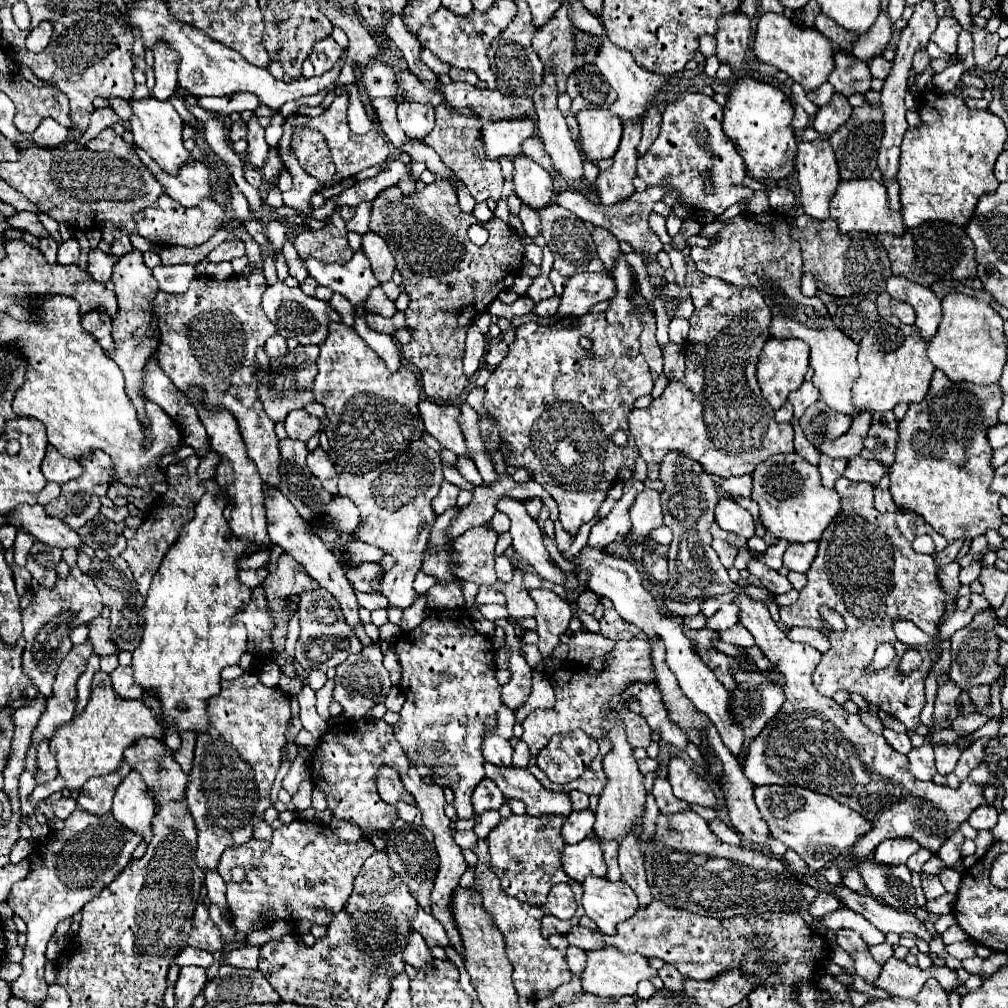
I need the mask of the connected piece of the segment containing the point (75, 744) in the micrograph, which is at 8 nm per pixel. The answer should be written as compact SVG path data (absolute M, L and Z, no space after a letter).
M97 670L91 682L91 700L83 714L63 724L51 738L49 748L57 760L59 776L65 778L67 788L81 790L83 784L93 776L105 776L119 768L125 748L141 738L165 740L163 728L157 724L155 716L139 700L121 700L113 688L109 674Z

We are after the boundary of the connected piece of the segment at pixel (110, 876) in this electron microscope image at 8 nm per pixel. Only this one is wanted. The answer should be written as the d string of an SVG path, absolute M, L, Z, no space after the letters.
M77 806L69 818L65 818L65 828L51 832L45 840L35 844L35 850L27 856L31 870L29 878L17 882L7 898L11 910L23 918L27 924L27 944L25 956L21 960L23 972L11 984L11 992L27 1002L41 1002L47 994L47 982L43 980L45 968L45 946L55 932L55 926L101 894L101 890L125 870L131 860L133 850L141 844L141 836L129 832L111 816L93 816Z

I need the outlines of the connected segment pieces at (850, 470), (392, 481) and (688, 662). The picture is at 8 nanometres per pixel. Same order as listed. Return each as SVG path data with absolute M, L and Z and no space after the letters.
M851 458L845 470L845 478L853 482L871 482L877 484L887 474L887 468L877 460L863 460L863 458Z
M415 440L413 444L409 444L409 448L403 454L397 456L397 460L389 460L389 462L391 464L381 464L379 468L365 472L365 474L357 474L357 476L353 476L349 472L339 474L339 494L351 498L361 512L361 526L355 534L357 540L379 546L397 560L397 564L389 572L385 572L385 576L381 580L381 594L389 600L389 608L405 610L405 608L413 606L413 602L419 598L419 594L413 588L413 578L421 568L423 550L427 548L427 540L429 540L429 534L433 528L435 512L433 512L431 500L439 492L439 486L443 482L443 472L441 472L439 454L433 448L429 448L423 440Z
M587 544L581 548L579 554L569 556L567 560L575 566L577 574L587 574L589 576L587 578L587 588L593 590L597 596L609 598L613 602L613 608L623 616L623 620L629 620L631 624L639 626L647 636L657 636L665 642L667 664L675 672L681 690L689 696L689 700L695 704L695 708L699 708L701 712L705 712L709 716L713 726L719 730L725 746L733 752L733 756L737 756L741 752L741 746L743 746L743 730L739 726L731 724L727 688L717 680L717 676L693 652L693 646L691 646L689 638L683 634L681 626L673 618L663 616L663 612L659 610L655 598L643 588L643 576L635 568L635 564L627 562L625 558L617 558L617 556L609 556L609 554L605 556L601 550L589 548Z

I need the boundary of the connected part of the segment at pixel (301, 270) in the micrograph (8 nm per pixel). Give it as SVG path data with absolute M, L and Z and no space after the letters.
M289 234L285 236L283 256L285 256L285 262L287 262L287 266L289 266L289 274L291 274L293 278L297 278L299 284L303 284L303 280L307 278L307 268L305 268L303 260L299 258L299 254L297 254L297 250L295 250L295 246L293 246Z

